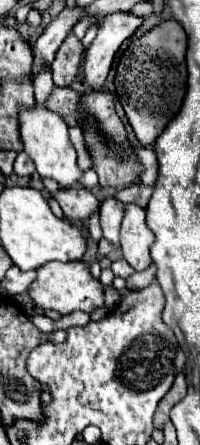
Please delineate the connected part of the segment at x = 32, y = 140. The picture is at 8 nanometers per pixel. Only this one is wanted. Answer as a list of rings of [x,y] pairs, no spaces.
[[[34,104],[30,108],[18,110],[18,124],[20,124],[18,130],[20,130],[20,140],[24,144],[24,152],[32,158],[36,172],[40,176],[54,178],[62,188],[74,186],[82,176],[82,170],[76,164],[76,150],[68,138],[68,126],[62,120],[62,116],[58,116],[56,112],[48,110],[42,104]]]

